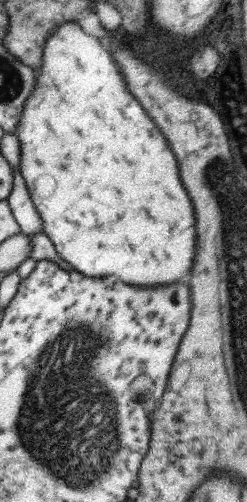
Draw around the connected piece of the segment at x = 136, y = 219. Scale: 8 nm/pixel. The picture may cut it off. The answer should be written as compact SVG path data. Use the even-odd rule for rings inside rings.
M67 21L53 29L45 41L43 53L41 53L41 67L34 74L33 93L23 101L24 109L21 113L16 131L20 146L19 173L25 182L27 194L39 213L43 222L42 233L45 234L54 251L65 260L72 269L85 275L85 277L117 277L121 283L131 287L157 287L157 285L171 285L183 279L185 273L191 271L191 263L195 257L195 217L193 217L193 206L189 200L189 194L181 184L177 162L173 152L166 140L158 131L155 123L144 113L139 102L127 89L123 75L117 67L117 63L111 57L109 47L99 37L85 33L81 25L76 22Z

